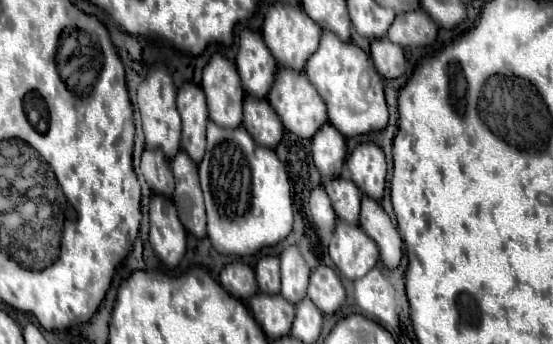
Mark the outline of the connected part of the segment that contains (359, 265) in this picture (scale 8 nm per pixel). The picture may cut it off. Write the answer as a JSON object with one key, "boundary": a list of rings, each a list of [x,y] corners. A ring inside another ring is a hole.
{"boundary":[[[338,220],[334,240],[330,240],[330,258],[348,280],[358,280],[378,264],[378,246],[358,224]]]}

